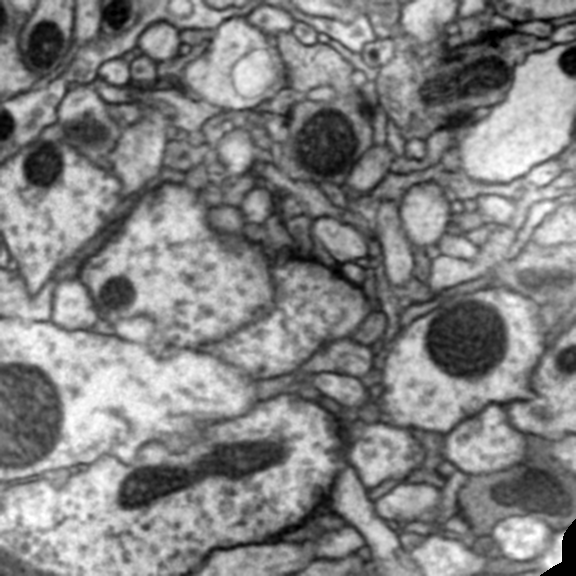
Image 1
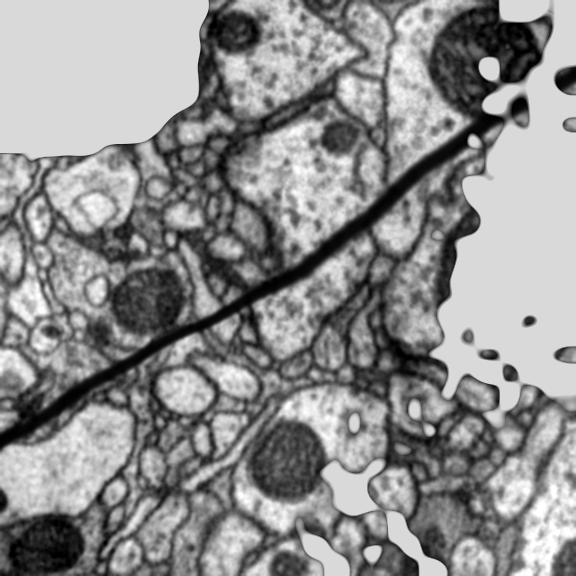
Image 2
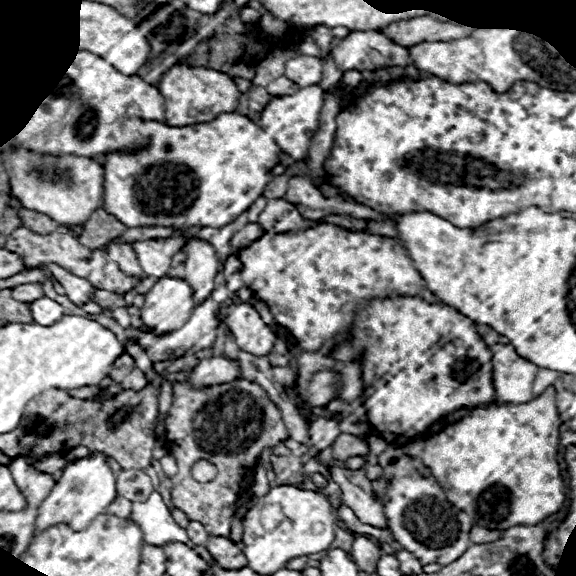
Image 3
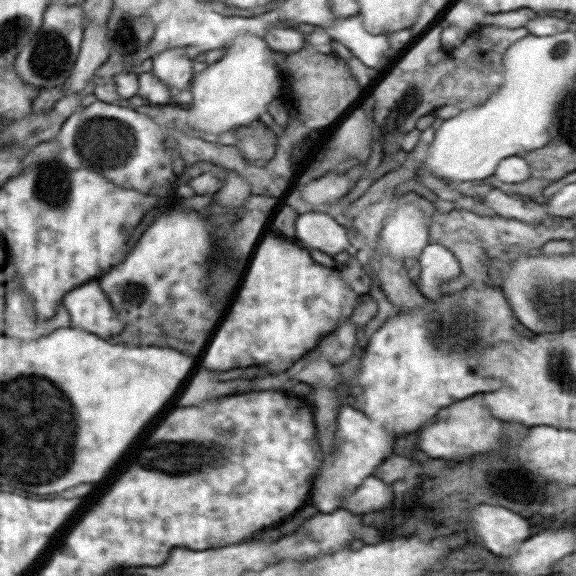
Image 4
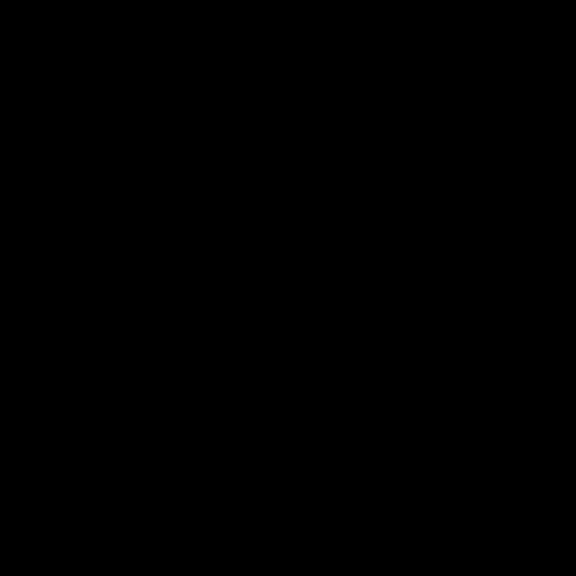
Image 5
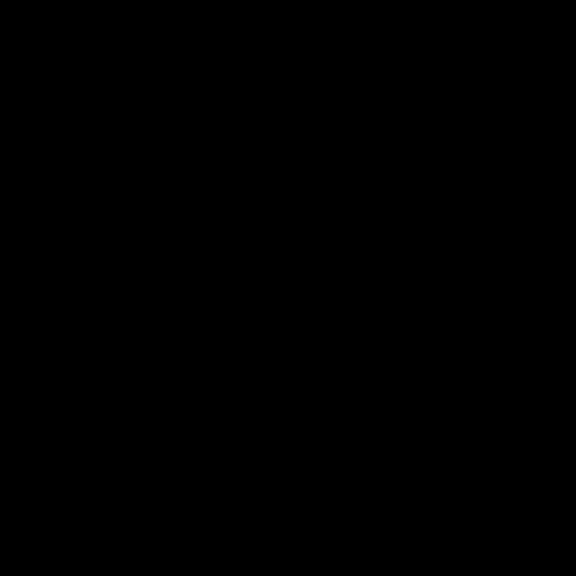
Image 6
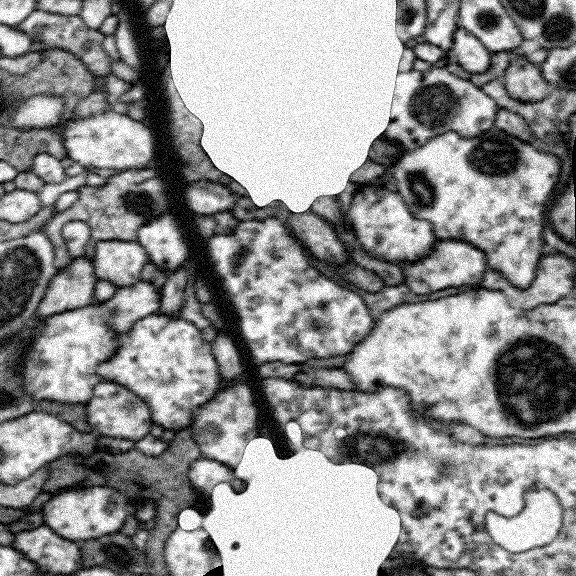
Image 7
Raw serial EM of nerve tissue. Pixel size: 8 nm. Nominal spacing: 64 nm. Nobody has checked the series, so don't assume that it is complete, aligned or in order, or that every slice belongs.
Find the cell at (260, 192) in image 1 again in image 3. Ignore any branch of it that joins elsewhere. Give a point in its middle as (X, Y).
(320, 389)

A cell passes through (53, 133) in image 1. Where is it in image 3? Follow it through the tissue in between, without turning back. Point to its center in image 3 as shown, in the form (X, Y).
(477, 534)

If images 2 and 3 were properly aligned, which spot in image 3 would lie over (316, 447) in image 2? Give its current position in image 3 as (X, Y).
(194, 173)

